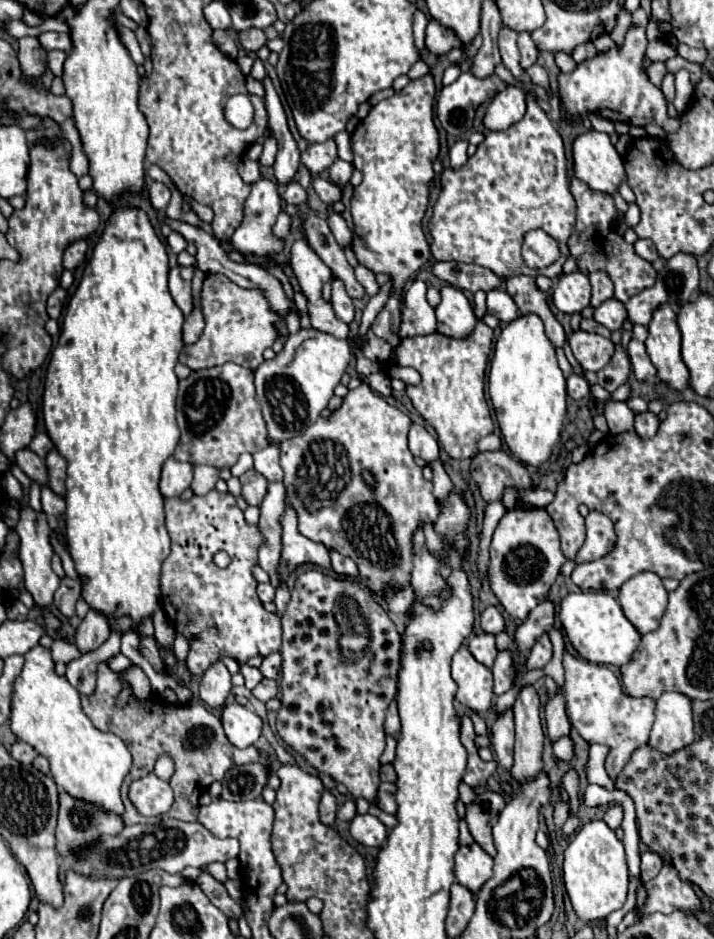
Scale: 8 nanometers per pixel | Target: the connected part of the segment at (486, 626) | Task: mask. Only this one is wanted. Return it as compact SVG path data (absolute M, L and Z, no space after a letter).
M488 607L482 617L480 617L480 623L482 623L482 629L490 635L498 635L504 631L504 617L502 613L496 609L496 607Z

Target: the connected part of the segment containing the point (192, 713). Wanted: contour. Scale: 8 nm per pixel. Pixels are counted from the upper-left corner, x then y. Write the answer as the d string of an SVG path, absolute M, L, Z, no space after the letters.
M100 663L96 691L90 697L82 697L82 709L90 717L90 721L94 723L96 729L118 735L132 753L134 763L132 763L128 781L122 783L122 801L126 807L122 819L126 825L144 823L144 817L140 817L134 811L134 807L128 799L130 781L134 781L142 775L148 775L154 769L156 759L164 753L170 753L172 759L176 761L176 771L170 779L170 787L174 791L174 805L168 811L168 817L180 819L180 821L196 821L200 795L210 787L210 783L224 779L224 775L230 767L260 761L260 751L256 747L248 747L248 749L240 751L234 745L230 745L230 741L224 735L220 719L214 717L212 713L208 713L204 709L204 705L190 703L190 705L180 705L180 707L168 707L168 705L162 705L162 701L156 695L152 695L144 703L138 703L132 697L124 709L116 707L116 695L120 693L120 689L124 685L126 683L118 679L118 673L112 673L106 663Z

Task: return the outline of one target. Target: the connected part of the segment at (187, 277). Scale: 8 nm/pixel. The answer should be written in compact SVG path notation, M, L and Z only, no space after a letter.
M176 265L174 269L170 269L168 275L168 289L170 295L174 299L174 303L182 309L184 315L190 315L192 311L192 275L194 275L194 267L180 267Z

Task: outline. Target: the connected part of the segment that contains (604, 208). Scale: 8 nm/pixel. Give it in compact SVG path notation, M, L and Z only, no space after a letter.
M576 177L570 179L570 191L578 203L578 215L576 215L575 231L569 237L567 245L570 256L574 257L578 263L578 271L586 275L592 271L608 273L608 277L614 283L614 297L620 299L622 303L628 303L630 297L652 287L658 275L656 269L648 261L640 259L634 251L634 246L614 231L612 223L618 213L614 199L608 193L590 189L584 181Z

